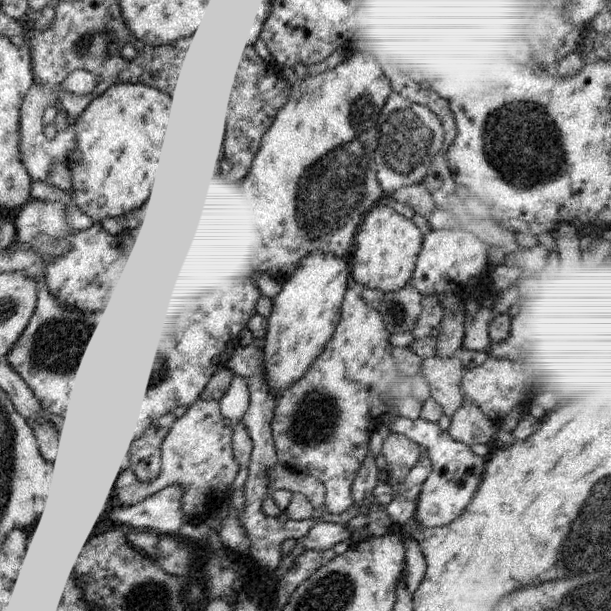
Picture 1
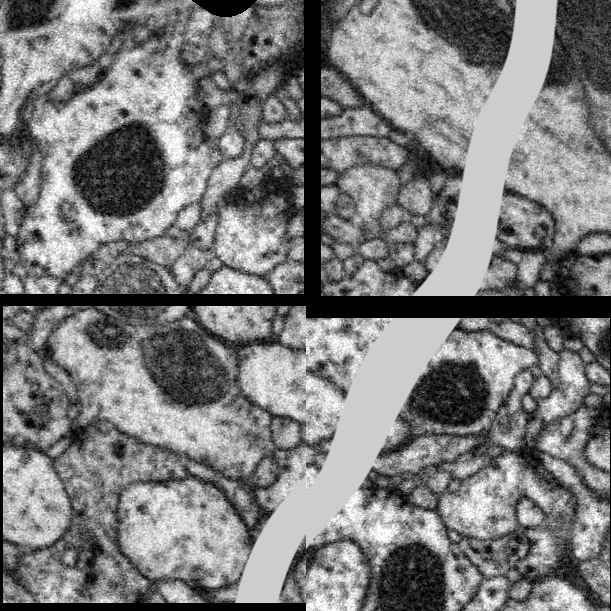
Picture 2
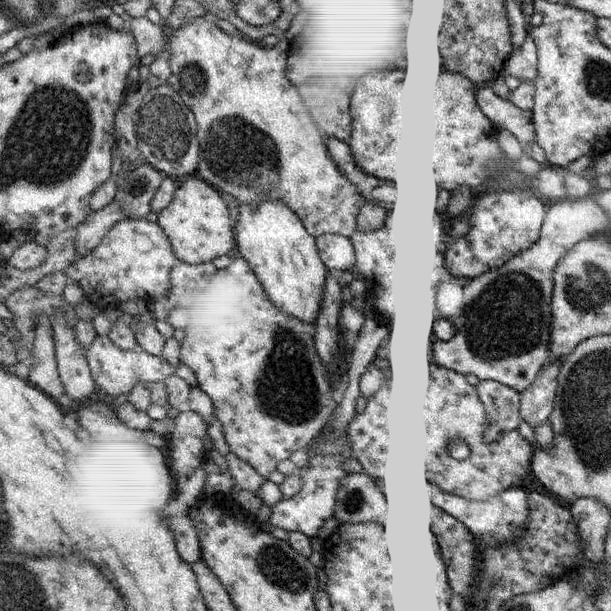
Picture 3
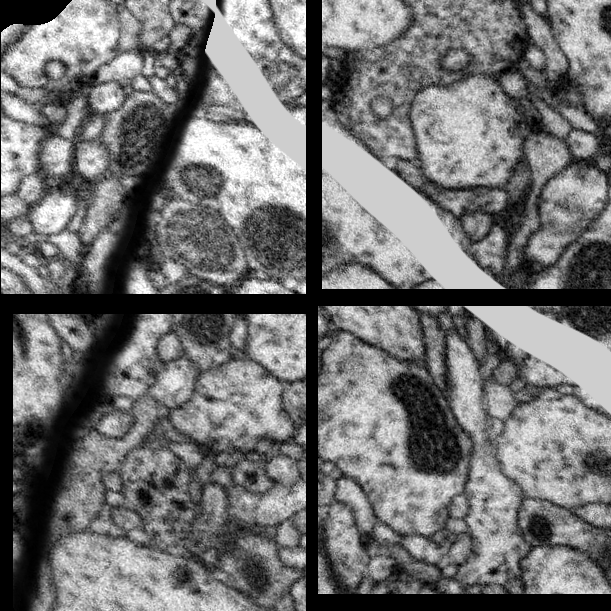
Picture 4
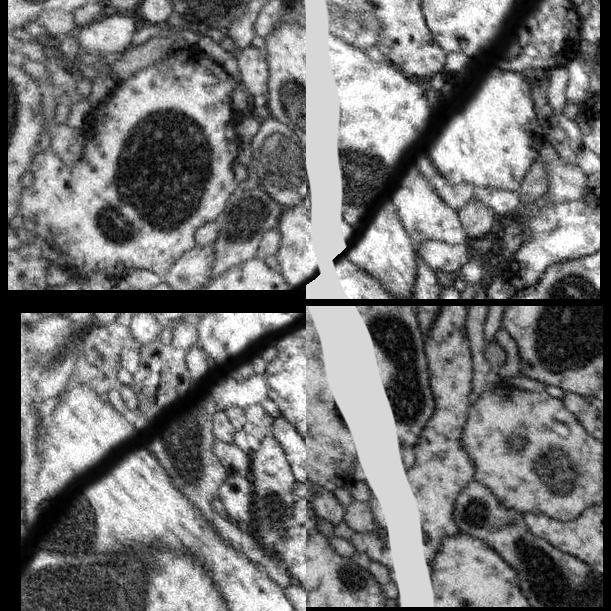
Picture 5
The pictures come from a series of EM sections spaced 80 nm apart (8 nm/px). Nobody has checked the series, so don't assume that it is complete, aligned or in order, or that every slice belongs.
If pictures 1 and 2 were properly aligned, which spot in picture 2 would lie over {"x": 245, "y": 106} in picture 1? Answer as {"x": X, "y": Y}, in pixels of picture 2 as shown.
{"x": 116, "y": 465}

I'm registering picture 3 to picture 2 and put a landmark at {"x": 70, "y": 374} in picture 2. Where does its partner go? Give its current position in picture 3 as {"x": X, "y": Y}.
{"x": 229, "y": 45}

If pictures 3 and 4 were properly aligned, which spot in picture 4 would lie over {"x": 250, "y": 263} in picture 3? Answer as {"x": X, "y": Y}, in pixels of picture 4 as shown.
{"x": 353, "y": 336}

